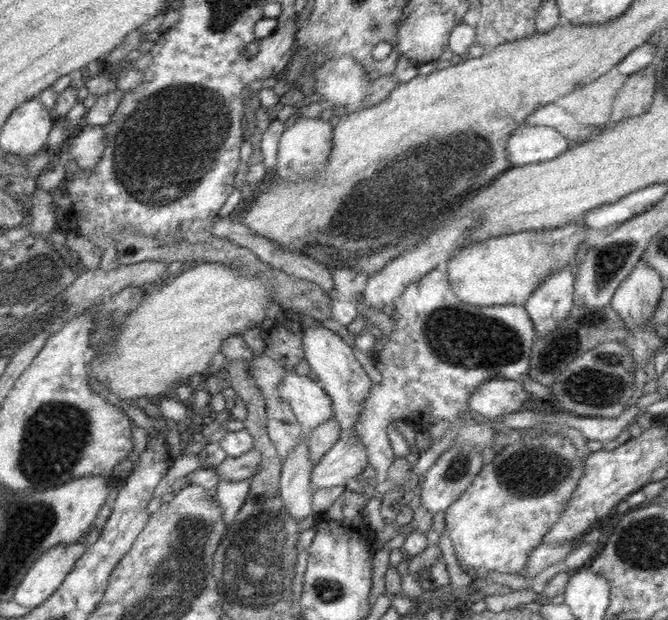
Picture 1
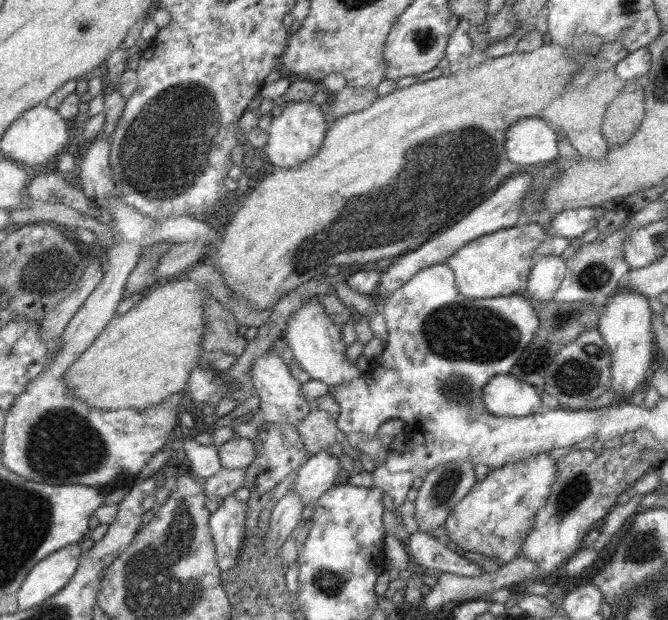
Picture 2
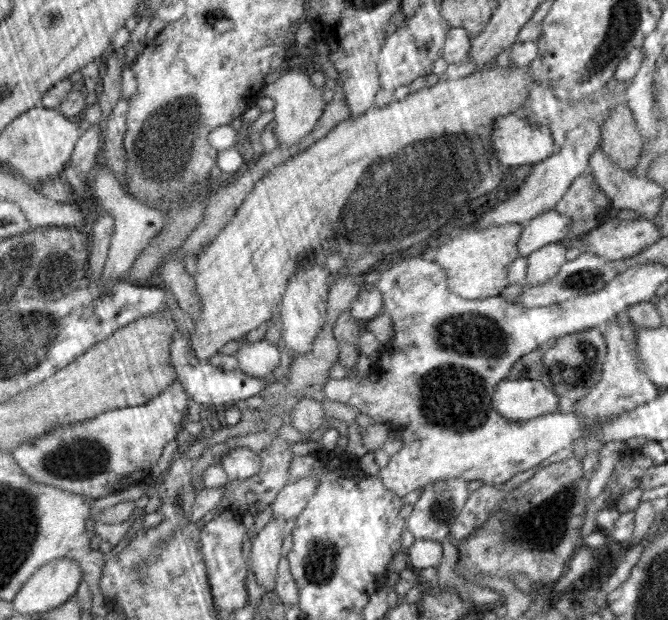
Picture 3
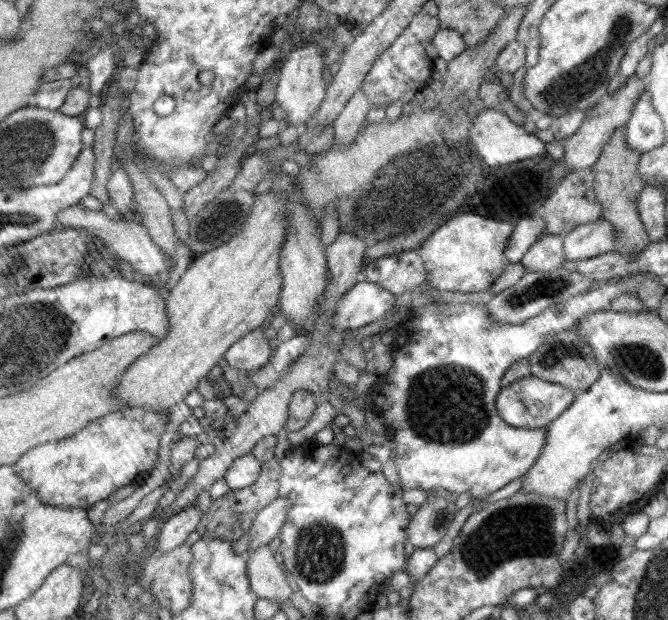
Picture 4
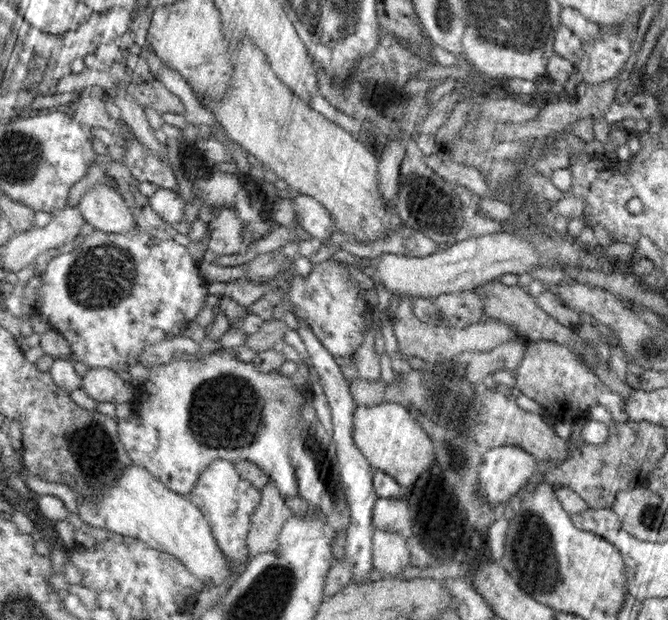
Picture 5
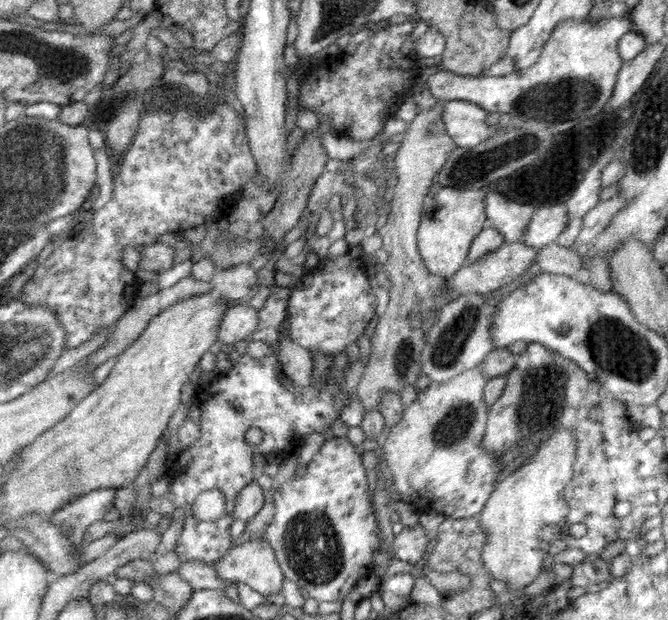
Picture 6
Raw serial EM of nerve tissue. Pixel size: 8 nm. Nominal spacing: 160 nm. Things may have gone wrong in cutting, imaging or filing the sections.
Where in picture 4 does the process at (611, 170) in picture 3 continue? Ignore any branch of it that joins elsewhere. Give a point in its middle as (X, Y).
(650, 202)

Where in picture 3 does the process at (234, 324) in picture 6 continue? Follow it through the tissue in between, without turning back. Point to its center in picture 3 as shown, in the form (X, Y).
(259, 360)

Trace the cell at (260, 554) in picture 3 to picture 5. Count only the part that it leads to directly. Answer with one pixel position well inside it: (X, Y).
(65, 222)

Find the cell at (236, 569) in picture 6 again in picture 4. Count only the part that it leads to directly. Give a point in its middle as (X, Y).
(266, 526)

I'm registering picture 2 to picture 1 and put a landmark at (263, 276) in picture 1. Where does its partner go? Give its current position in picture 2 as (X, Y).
(266, 284)

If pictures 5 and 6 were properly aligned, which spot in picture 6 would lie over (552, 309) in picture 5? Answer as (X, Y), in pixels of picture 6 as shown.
(319, 94)

